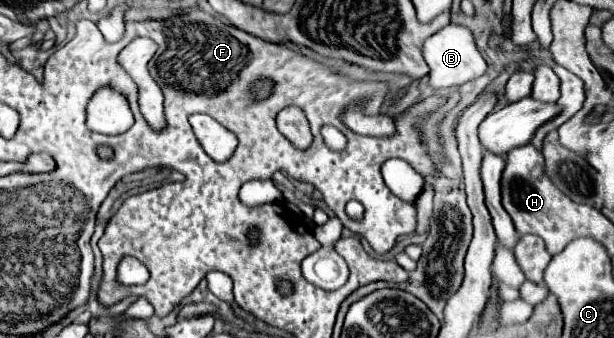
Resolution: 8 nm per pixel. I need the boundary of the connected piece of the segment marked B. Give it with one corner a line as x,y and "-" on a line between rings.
447,24
437,34
427,38
425,44
423,44
423,56
425,56
425,60
431,68
431,74
429,74
431,80
429,82
431,82
433,88
461,86
469,80
479,78
487,70
487,64
485,64
479,48
477,48
473,32
465,26
459,26
459,24

